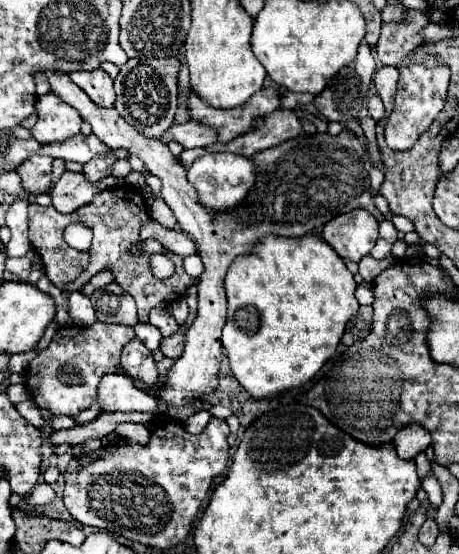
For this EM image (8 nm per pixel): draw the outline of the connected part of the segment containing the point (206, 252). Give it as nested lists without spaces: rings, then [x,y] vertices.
[[[45,71],[45,75],[49,79],[51,91],[81,113],[83,121],[87,121],[93,127],[93,135],[97,135],[99,141],[103,141],[109,149],[123,149],[129,155],[139,157],[145,163],[145,167],[161,179],[163,201],[173,209],[181,229],[195,239],[197,253],[203,259],[205,271],[199,275],[197,317],[187,331],[183,355],[169,369],[167,373],[169,379],[161,389],[161,393],[157,395],[161,413],[167,411],[169,403],[185,405],[189,399],[197,399],[203,393],[211,393],[217,387],[217,377],[223,359],[221,329],[225,325],[225,313],[227,313],[223,279],[231,263],[239,255],[249,255],[253,247],[267,235],[303,237],[313,229],[321,229],[335,215],[347,213],[357,207],[367,209],[377,221],[385,219],[385,215],[375,207],[371,195],[369,171],[375,165],[369,159],[367,145],[361,143],[361,139],[349,127],[345,127],[337,137],[333,137],[335,149],[319,149],[315,141],[291,139],[277,147],[269,147],[265,151],[255,153],[253,157],[257,167],[255,189],[231,213],[213,213],[211,209],[205,209],[197,201],[195,189],[187,183],[185,167],[181,165],[179,157],[175,157],[167,149],[167,145],[163,145],[157,139],[145,139],[143,135],[139,135],[139,131],[135,131],[135,127],[125,123],[125,119],[119,117],[115,109],[101,109],[95,103],[91,103],[87,93],[75,87],[75,83],[67,73]]]

